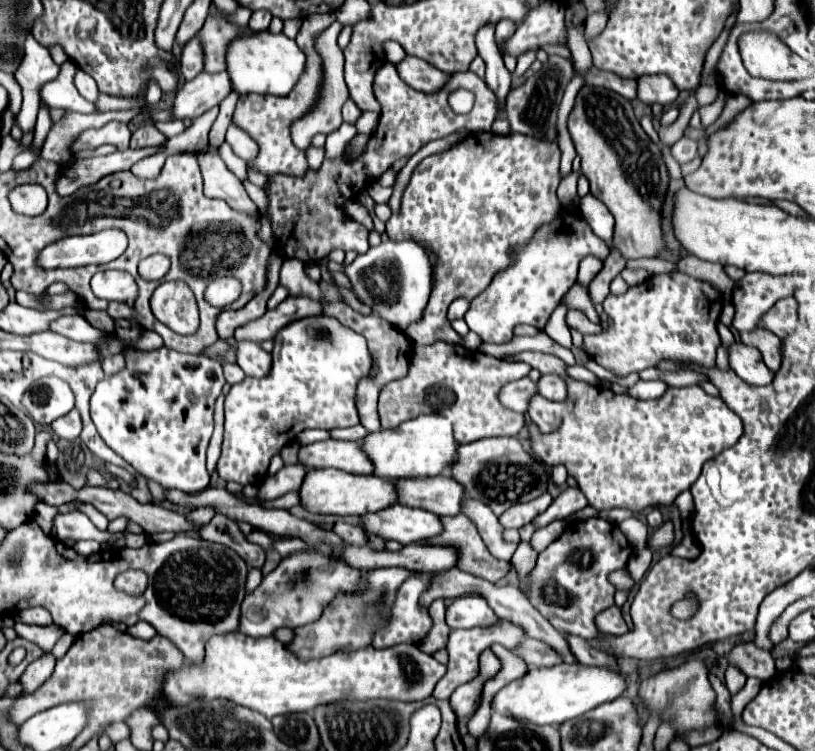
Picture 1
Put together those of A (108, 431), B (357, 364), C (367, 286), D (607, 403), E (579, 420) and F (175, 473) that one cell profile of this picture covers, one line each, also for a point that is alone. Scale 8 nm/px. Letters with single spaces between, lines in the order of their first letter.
A F
B
C
D E

